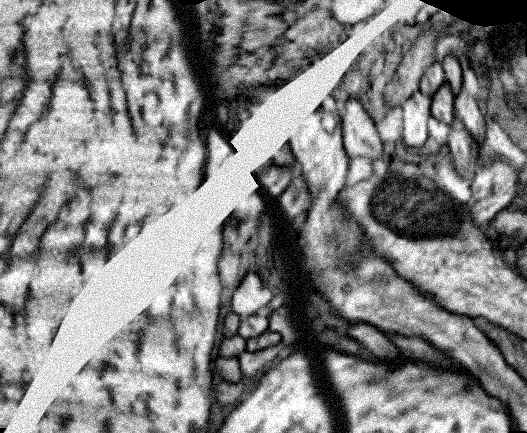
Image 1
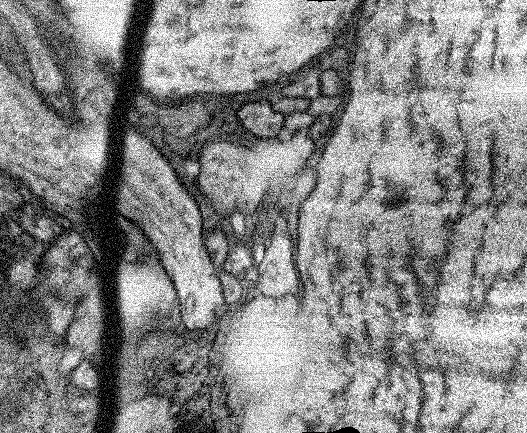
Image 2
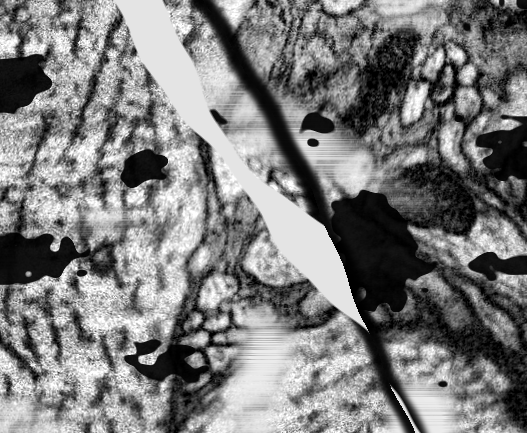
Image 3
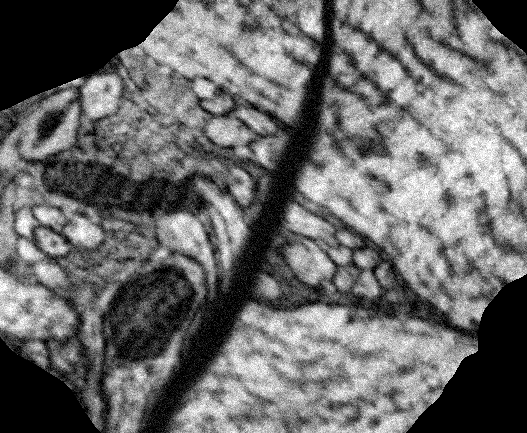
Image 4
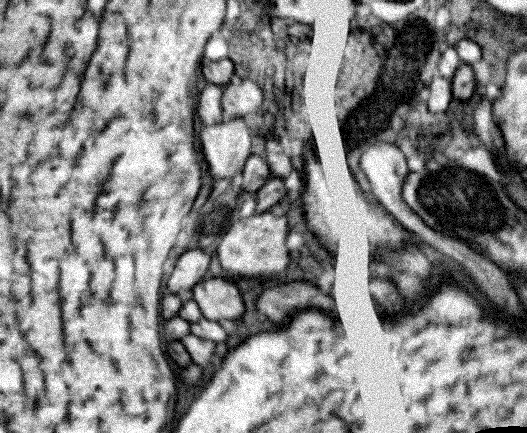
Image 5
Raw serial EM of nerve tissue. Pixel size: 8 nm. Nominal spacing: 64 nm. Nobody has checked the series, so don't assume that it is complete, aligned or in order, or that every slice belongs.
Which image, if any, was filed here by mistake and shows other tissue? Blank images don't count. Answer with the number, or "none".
none

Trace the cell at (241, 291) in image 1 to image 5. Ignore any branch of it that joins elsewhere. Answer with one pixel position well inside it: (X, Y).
(191, 265)

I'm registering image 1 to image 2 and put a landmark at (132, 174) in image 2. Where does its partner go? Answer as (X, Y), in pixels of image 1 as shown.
(345, 279)

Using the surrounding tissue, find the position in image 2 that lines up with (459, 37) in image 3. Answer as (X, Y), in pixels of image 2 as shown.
(81, 394)

